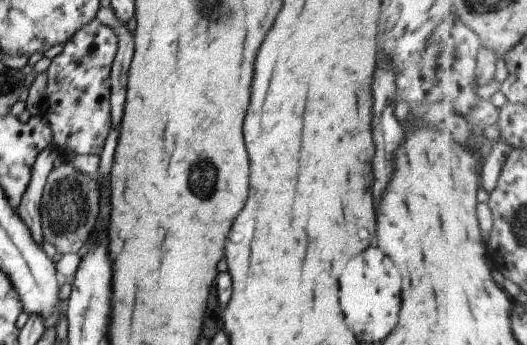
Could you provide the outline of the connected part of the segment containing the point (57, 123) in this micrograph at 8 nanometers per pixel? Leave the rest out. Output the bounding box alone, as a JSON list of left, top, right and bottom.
[42,18,118,155]

